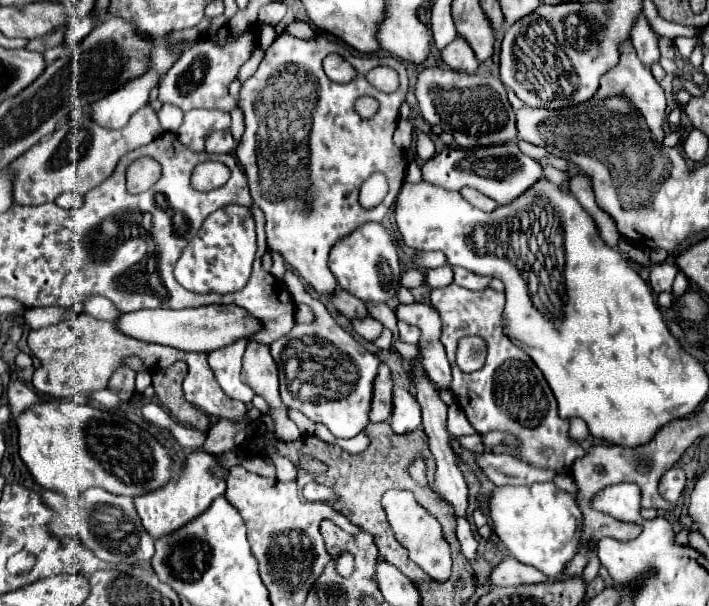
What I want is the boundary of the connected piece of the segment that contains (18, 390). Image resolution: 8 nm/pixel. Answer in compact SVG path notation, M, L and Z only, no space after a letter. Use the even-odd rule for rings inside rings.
M14 382L8 386L8 402L10 402L10 408L12 408L12 416L20 416L26 408L30 408L32 404L38 404L40 402L40 396L30 390L26 384L20 384L20 382Z

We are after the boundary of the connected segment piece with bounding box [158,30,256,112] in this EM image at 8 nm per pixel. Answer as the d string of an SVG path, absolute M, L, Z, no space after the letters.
M250 30L238 38L230 36L228 44L224 48L218 48L208 38L192 44L162 78L164 82L160 82L160 86L158 86L158 100L162 104L174 104L182 112L188 112L192 108L218 108L222 112L232 112L236 106L236 100L228 94L228 86L236 78L240 66L250 58L254 48L256 48L254 30Z

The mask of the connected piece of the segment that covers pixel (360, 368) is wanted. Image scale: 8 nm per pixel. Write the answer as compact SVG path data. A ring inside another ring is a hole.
M314 300L314 314L314 324L298 324L290 334L270 344L280 370L280 398L288 408L296 408L310 420L324 424L336 438L354 438L370 422L372 384L380 360L342 330L320 300Z

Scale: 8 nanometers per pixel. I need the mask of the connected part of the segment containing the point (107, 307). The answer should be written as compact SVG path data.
M92 296L84 302L84 312L90 316L96 316L100 320L118 320L118 316L122 316L122 312L118 312L118 308L114 308L114 304L106 298L100 296Z

